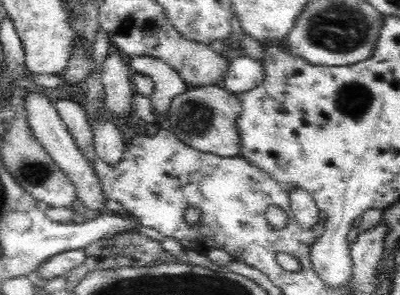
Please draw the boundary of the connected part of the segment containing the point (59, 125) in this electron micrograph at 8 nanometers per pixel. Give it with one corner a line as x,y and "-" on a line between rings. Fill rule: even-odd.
31,92
25,97
23,106
33,135
41,142
41,145
47,150
53,161
63,169
67,177
71,178
71,181
75,184
78,201
89,209
88,215
90,216
93,211
105,208
106,195
94,172
93,164
87,160
77,147
73,136
69,133
66,123
63,123
62,117
54,103
41,92

